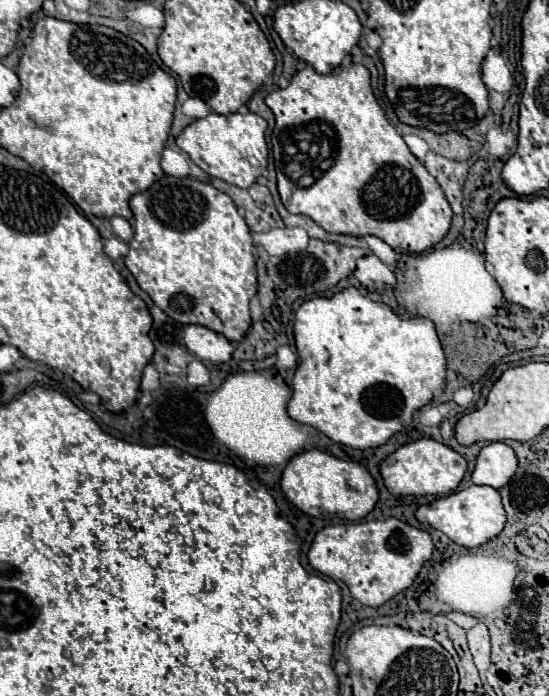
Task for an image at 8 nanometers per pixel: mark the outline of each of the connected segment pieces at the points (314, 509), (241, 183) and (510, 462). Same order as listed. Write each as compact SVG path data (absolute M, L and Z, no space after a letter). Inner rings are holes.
M306 450L290 460L282 472L282 492L308 516L362 520L378 502L378 488L370 472L358 462L344 462L320 450Z
M210 112L206 118L200 118L200 120L194 120L192 124L188 124L182 130L182 134L176 138L176 144L178 144L180 150L184 150L192 158L192 162L196 166L200 166L210 176L216 176L216 178L220 178L228 184L238 186L238 188L250 188L250 184L256 182L256 178L262 174L268 164L268 144L265 132L266 120L260 118L258 114L234 112L234 114L222 116L222 114Z
M490 442L478 454L472 482L480 486L502 488L516 474L518 458L506 442Z

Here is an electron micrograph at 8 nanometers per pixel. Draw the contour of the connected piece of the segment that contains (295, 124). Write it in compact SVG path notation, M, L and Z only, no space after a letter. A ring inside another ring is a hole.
M362 64L338 66L326 76L306 66L286 88L270 92L266 104L276 116L270 142L278 174L278 192L288 212L312 218L326 232L350 236L372 234L394 250L400 248L408 252L424 252L448 234L452 208L442 188L386 120L370 86L370 72Z

